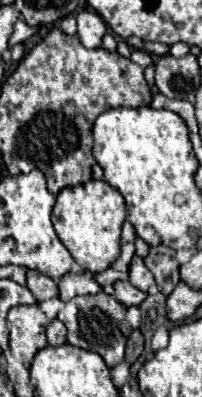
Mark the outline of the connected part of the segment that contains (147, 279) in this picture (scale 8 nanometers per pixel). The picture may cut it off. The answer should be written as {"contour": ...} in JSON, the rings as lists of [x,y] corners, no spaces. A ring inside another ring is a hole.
{"contour":[[[137,255],[133,257],[131,267],[129,267],[129,281],[131,281],[137,289],[141,289],[141,291],[147,291],[147,289],[155,283],[153,273],[145,267],[143,259],[141,259],[141,257],[137,257]]]}

